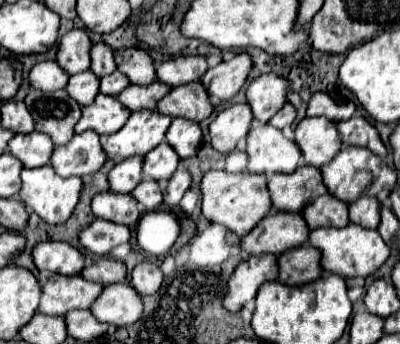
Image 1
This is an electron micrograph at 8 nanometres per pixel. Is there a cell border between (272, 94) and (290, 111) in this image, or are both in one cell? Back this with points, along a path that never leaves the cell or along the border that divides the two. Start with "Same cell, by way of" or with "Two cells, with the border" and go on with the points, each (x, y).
Two cells, with the border (269, 123), (270, 118), (273, 118), (284, 107), (284, 104), (287, 104), (287, 102)

